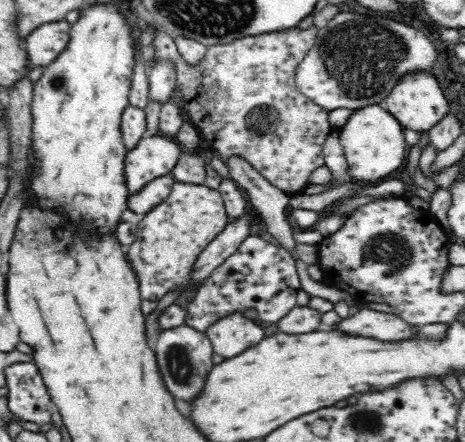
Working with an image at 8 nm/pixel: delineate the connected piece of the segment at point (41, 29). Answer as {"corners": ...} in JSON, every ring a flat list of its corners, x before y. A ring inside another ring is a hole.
{"corners":[[65,20,41,24,27,37,30,64,48,66,66,49,70,38,71,24]]}

